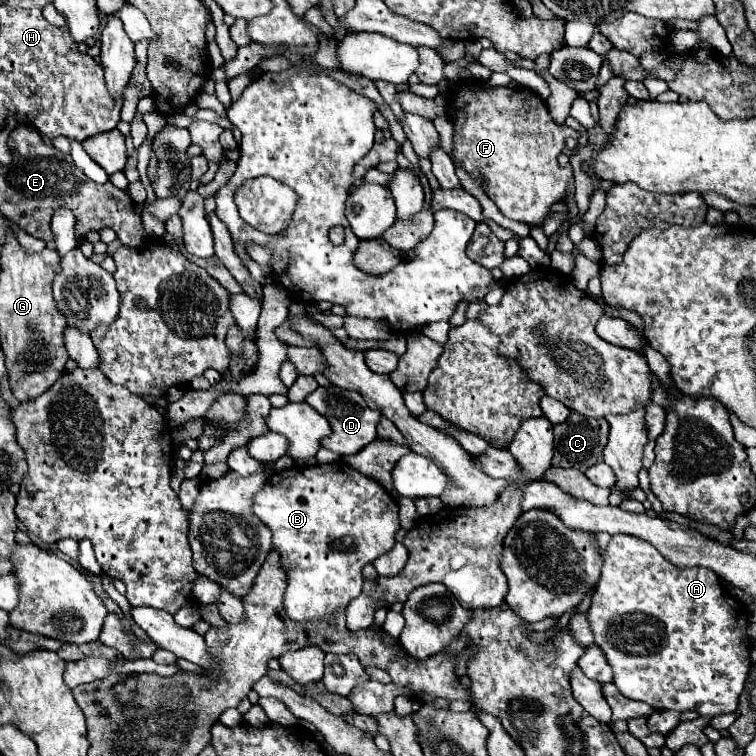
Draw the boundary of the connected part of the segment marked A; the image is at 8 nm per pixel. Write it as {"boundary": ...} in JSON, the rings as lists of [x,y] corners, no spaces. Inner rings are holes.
{"boundary":[[[629,534],[611,536],[611,542],[605,548],[605,554],[603,554],[601,578],[599,578],[595,594],[591,598],[591,608],[587,612],[587,620],[589,620],[591,632],[593,632],[595,644],[603,650],[609,666],[613,668],[613,684],[619,688],[619,692],[623,696],[627,696],[631,700],[647,702],[655,710],[677,710],[677,712],[695,710],[703,718],[713,718],[713,716],[719,716],[719,714],[731,714],[731,712],[737,710],[737,700],[739,700],[739,694],[741,694],[743,684],[747,680],[745,676],[749,674],[749,668],[751,668],[751,658],[749,658],[751,642],[749,642],[749,636],[745,634],[747,628],[749,628],[749,620],[747,620],[745,606],[739,600],[733,600],[723,590],[725,588],[719,584],[719,578],[717,578],[717,574],[713,570],[707,570],[707,568],[681,568],[679,570],[679,568],[671,566],[671,562],[667,562],[659,554],[659,550],[655,550],[655,546],[651,546],[647,540],[633,538]]]}

